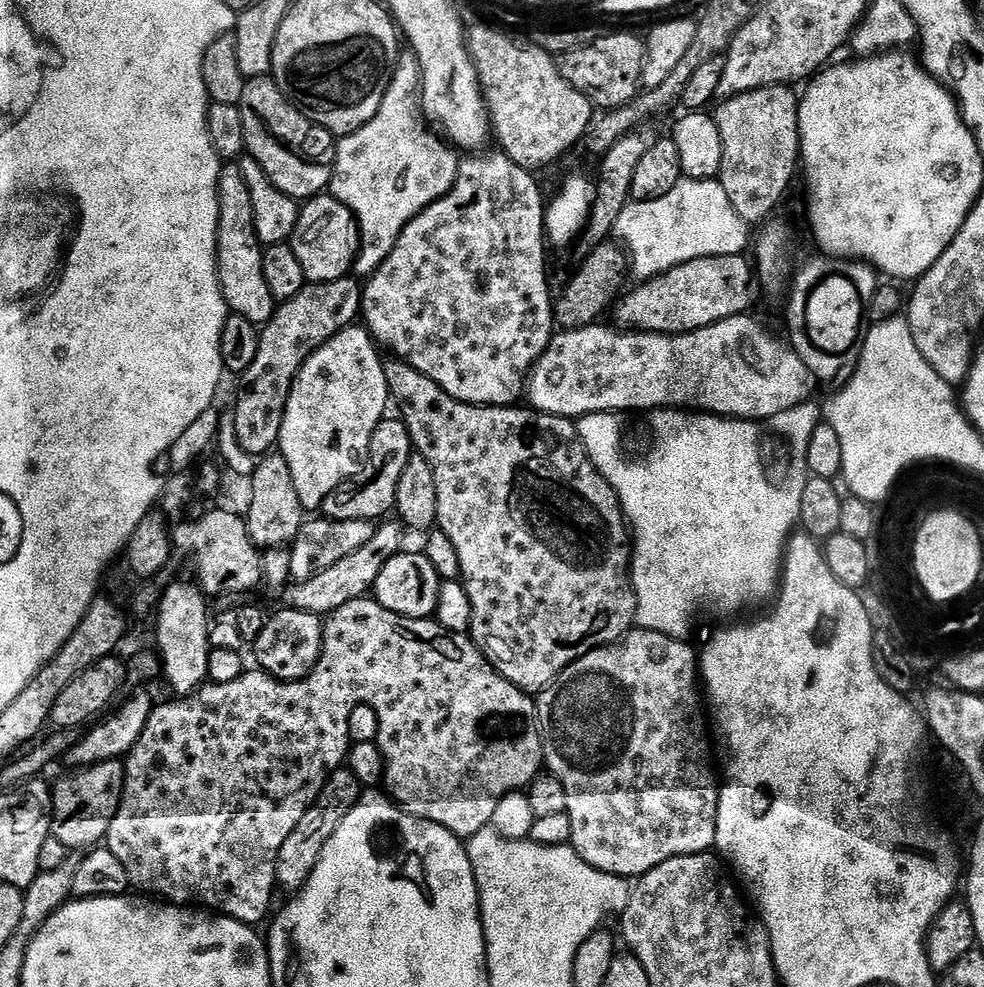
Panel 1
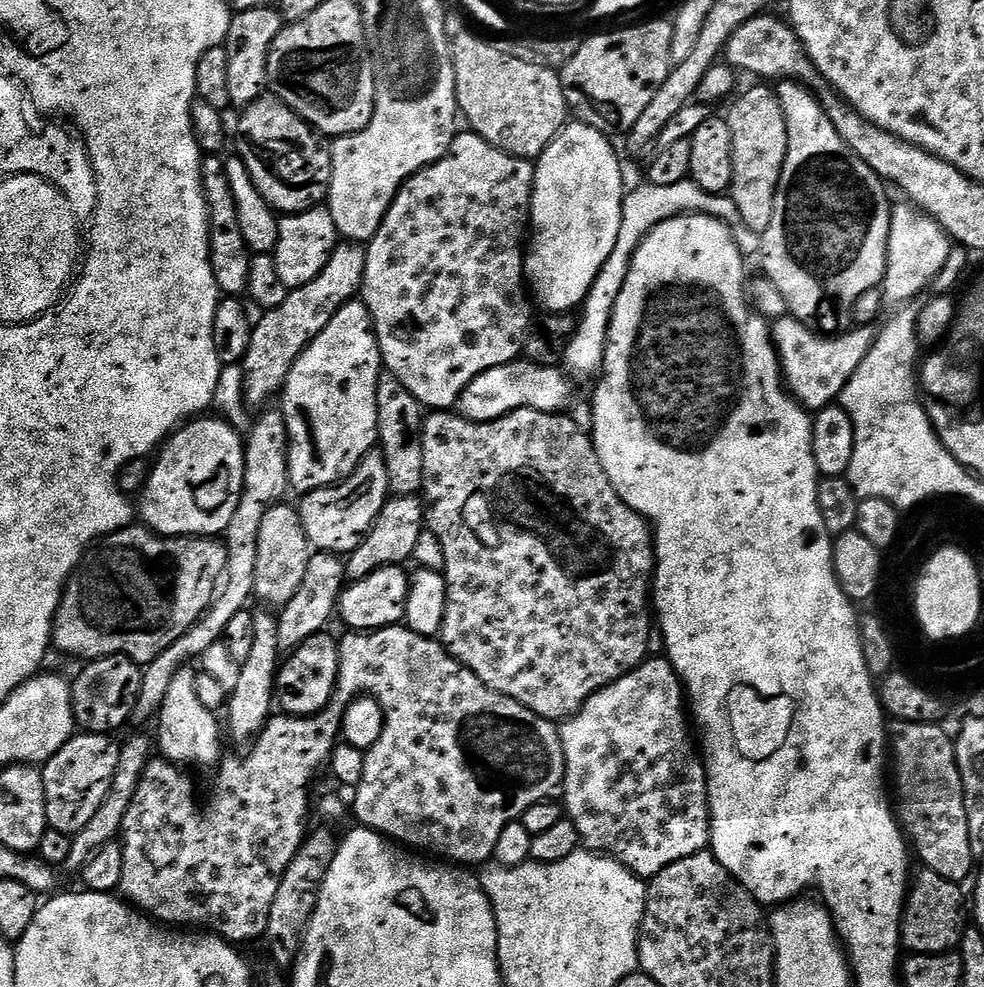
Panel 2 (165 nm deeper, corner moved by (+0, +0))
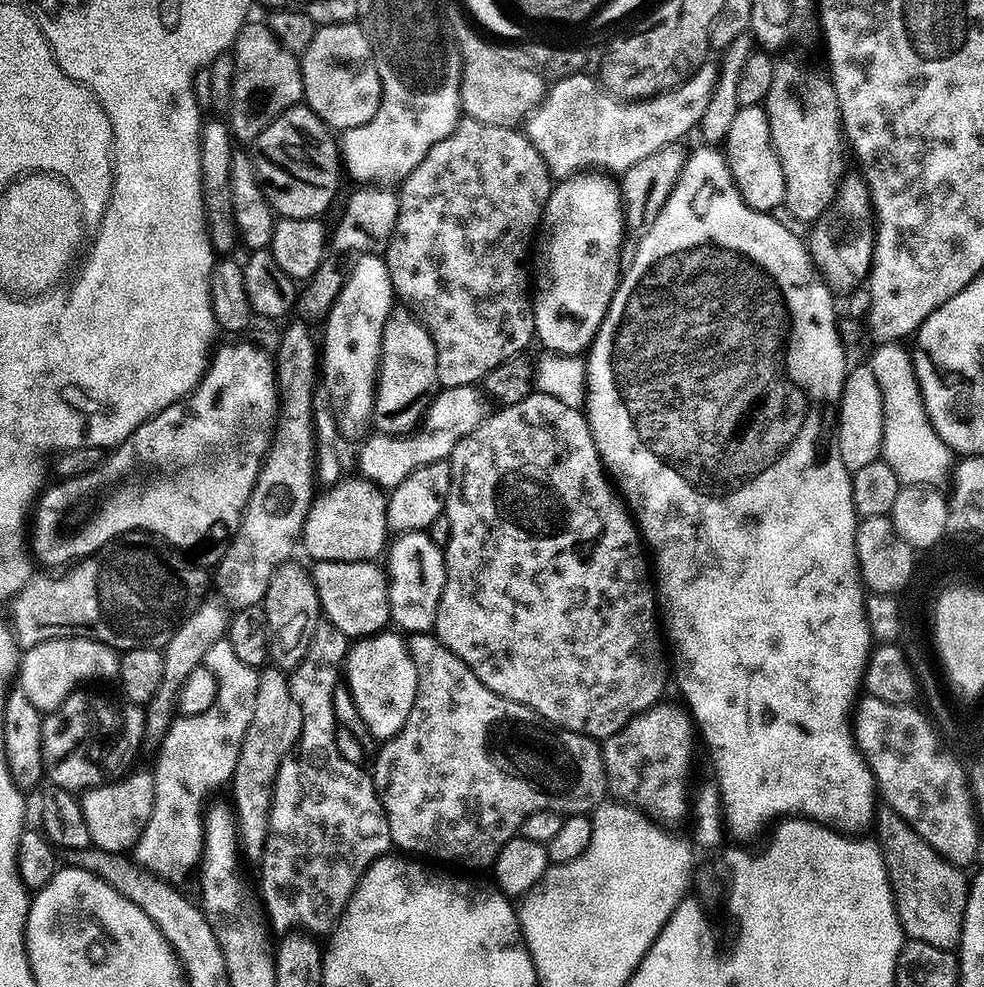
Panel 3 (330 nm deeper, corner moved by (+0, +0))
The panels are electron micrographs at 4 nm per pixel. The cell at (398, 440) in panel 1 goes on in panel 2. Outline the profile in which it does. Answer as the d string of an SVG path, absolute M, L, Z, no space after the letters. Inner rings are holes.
M369 454L348 479L331 488L319 488L307 493L301 499L304 501L298 504L298 511L313 549L351 554L376 525L376 519L389 498L388 471L383 455Z

